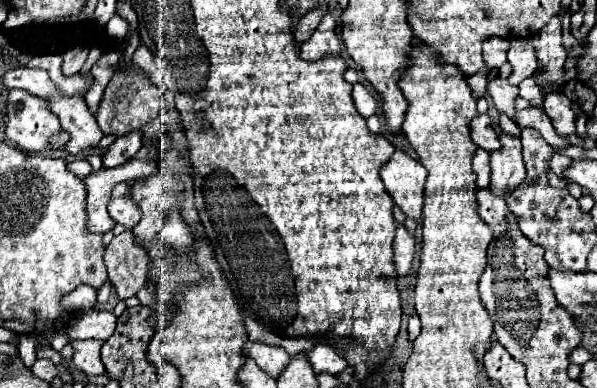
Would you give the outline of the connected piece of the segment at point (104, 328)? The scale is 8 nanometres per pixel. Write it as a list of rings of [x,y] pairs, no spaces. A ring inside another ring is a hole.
[[[88,310],[82,312],[74,320],[74,324],[66,330],[72,340],[86,340],[86,338],[100,338],[108,340],[116,330],[116,316],[106,310]]]

